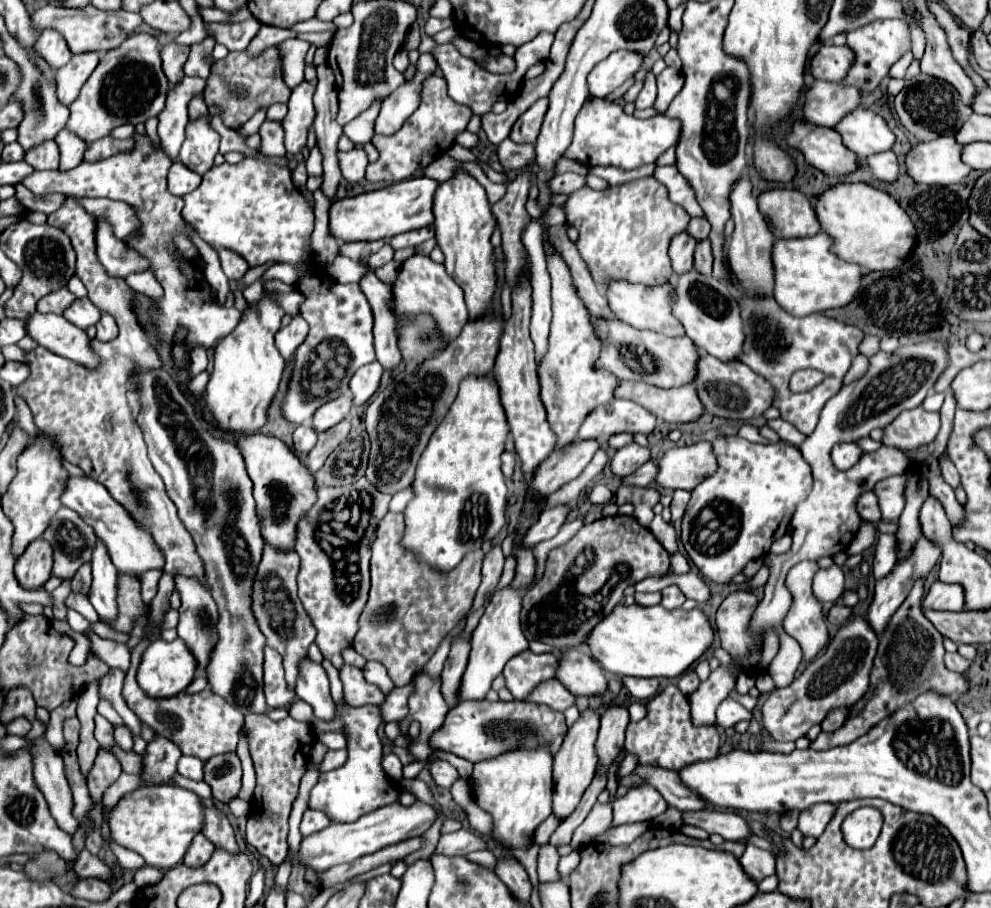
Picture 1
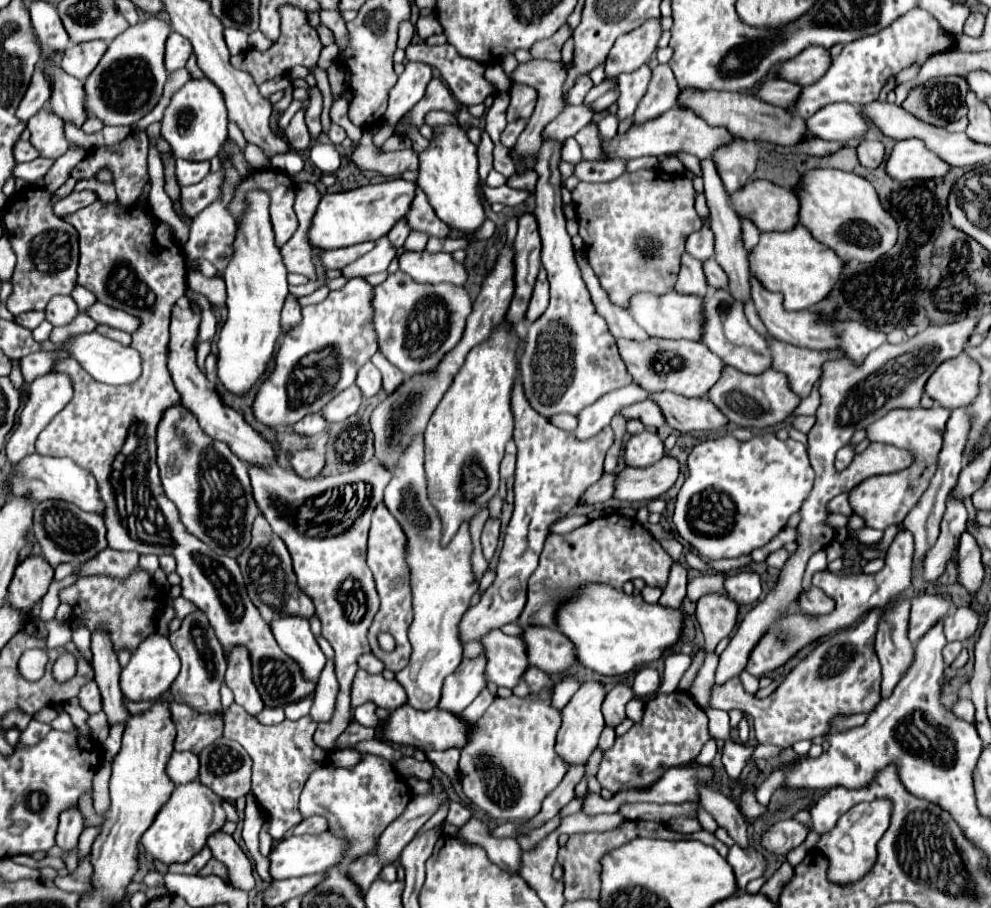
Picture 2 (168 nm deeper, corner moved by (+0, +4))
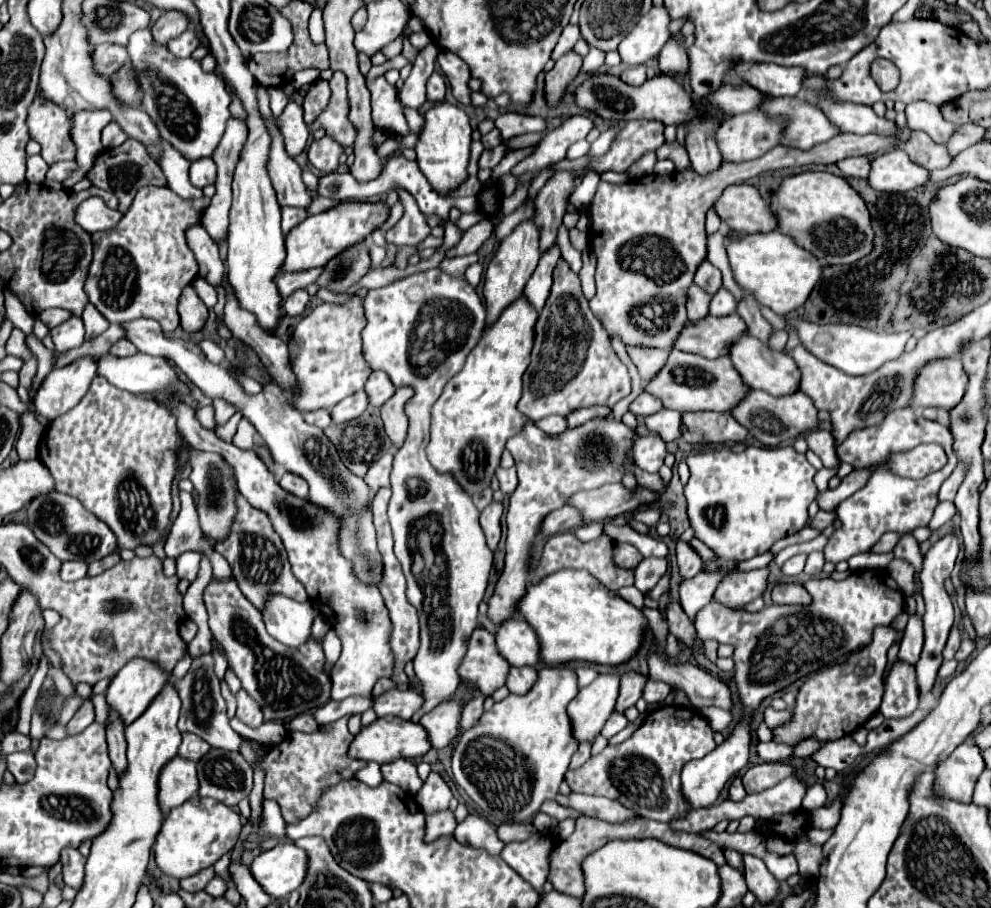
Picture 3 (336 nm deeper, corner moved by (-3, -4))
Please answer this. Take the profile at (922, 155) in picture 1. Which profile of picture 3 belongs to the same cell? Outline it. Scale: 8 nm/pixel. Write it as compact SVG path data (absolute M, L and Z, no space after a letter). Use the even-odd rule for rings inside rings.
M892 150L872 160L868 182L878 192L904 192L930 182L930 172L916 166L906 152Z

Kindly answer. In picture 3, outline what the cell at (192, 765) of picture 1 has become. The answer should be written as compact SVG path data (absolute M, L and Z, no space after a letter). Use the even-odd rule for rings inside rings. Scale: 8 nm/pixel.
M180 756L172 758L158 778L158 790L158 802L164 814L168 814L174 806L184 804L198 792L196 764Z

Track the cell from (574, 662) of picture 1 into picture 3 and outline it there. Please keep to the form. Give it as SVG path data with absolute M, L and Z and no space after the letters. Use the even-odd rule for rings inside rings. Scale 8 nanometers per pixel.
M512 618L498 628L496 646L516 668L540 666L540 640L524 618Z

